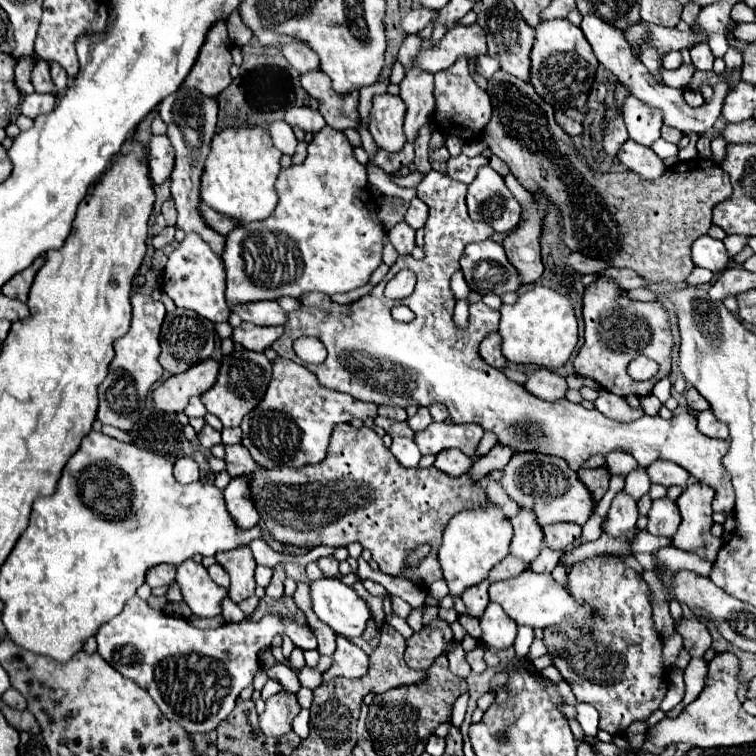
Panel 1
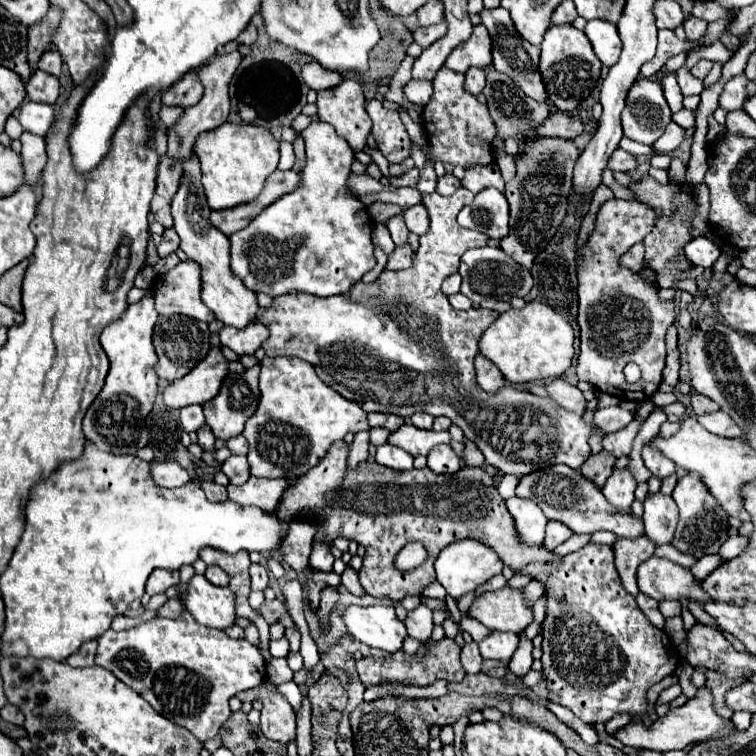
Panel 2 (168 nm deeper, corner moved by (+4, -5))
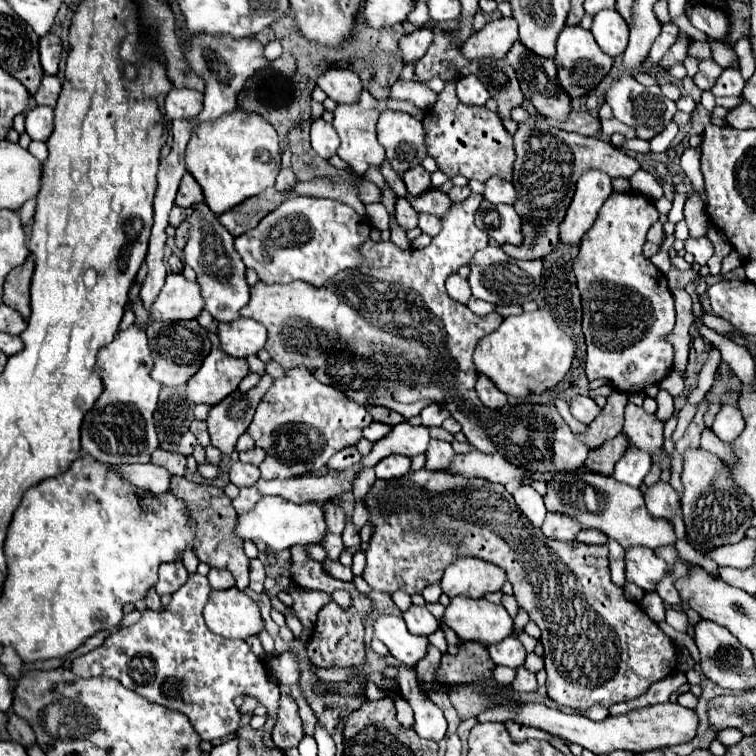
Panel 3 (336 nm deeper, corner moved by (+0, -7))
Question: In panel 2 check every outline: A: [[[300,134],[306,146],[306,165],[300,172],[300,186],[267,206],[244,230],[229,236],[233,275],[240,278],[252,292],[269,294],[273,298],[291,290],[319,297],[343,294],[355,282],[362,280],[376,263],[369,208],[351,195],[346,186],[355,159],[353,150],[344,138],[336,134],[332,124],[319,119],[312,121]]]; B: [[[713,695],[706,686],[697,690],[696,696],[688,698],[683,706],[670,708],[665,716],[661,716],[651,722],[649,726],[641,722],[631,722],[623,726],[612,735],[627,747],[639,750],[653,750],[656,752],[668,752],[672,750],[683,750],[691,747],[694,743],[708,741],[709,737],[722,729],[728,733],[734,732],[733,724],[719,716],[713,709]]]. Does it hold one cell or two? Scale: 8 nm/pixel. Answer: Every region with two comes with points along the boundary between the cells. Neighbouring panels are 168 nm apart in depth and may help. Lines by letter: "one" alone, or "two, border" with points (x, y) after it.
A: one
B: one

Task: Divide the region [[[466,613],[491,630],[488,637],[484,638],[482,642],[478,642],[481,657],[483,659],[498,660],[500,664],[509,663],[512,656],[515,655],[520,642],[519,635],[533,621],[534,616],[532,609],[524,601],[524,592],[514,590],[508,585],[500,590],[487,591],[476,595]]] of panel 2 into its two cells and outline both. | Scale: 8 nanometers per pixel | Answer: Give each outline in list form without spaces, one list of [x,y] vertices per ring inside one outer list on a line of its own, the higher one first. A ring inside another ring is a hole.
[[[505,585],[500,590],[476,595],[466,612],[491,631],[520,635],[533,621],[534,613],[524,601],[524,592]]]
[[[491,631],[490,633],[482,642],[478,642],[481,657],[498,660],[500,664],[509,663],[517,651],[519,635],[513,632]]]

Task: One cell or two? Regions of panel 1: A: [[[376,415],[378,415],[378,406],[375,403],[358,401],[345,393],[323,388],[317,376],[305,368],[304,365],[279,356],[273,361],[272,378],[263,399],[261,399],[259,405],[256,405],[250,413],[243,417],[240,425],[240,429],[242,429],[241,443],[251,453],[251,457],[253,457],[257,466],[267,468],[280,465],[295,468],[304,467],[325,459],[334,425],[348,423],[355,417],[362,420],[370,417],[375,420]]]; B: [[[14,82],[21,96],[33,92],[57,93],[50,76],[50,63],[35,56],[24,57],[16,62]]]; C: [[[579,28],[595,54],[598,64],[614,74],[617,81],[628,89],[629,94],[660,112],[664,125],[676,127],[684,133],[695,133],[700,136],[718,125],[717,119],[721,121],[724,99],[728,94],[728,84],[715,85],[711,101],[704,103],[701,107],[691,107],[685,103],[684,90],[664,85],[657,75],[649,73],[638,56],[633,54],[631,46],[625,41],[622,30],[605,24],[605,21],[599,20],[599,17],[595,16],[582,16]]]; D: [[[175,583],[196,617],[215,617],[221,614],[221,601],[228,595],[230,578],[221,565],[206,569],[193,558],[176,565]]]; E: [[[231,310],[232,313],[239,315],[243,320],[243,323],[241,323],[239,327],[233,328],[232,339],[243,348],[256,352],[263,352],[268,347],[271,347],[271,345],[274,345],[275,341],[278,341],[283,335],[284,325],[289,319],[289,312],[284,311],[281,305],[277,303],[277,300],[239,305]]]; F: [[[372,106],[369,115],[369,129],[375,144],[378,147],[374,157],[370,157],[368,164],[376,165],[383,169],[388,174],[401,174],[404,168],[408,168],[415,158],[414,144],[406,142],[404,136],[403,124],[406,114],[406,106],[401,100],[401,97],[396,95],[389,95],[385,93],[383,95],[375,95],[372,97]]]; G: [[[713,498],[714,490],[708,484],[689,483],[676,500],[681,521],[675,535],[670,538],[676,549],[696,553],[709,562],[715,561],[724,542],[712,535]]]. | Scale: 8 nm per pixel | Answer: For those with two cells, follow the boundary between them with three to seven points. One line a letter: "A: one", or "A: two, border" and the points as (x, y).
A: one
B: two, border (36, 58), (30, 72), (30, 83), (34, 91)
C: one
D: two, border (207, 569), (210, 577), (220, 587), (227, 590)
E: two, border (243, 322), (247, 321), (257, 325), (283, 326)
F: two, border (406, 142), (396, 151), (378, 148)
G: one

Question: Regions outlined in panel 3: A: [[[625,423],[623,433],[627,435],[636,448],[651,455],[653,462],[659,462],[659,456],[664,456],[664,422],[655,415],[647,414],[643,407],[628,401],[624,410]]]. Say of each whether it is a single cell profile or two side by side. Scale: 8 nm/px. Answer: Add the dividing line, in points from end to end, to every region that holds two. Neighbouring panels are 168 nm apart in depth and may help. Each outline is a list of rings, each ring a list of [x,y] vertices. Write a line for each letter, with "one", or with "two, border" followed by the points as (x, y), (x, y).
A: one

